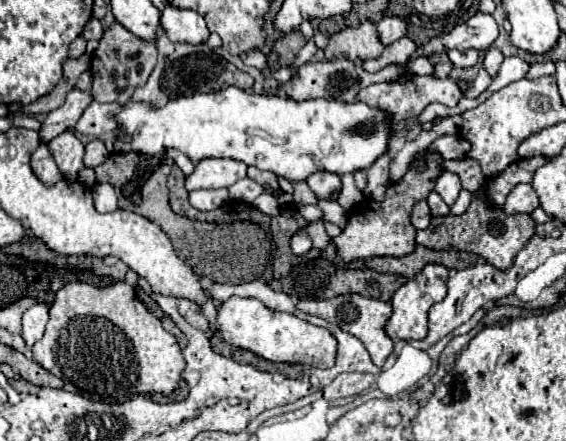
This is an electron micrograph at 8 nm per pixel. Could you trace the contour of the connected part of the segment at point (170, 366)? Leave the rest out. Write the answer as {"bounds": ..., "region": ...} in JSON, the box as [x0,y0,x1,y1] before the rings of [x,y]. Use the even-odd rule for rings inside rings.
{"bounds":[43,282,185,404],"region":[[[71,282],[63,286],[49,308],[49,324],[43,342],[51,344],[51,354],[59,366],[61,380],[67,380],[67,384],[75,386],[85,398],[105,404],[123,404],[137,394],[171,394],[185,368],[185,358],[175,336],[163,330],[161,320],[145,308],[145,304],[135,296],[135,290],[125,282],[115,282],[105,288],[85,282]]]}

